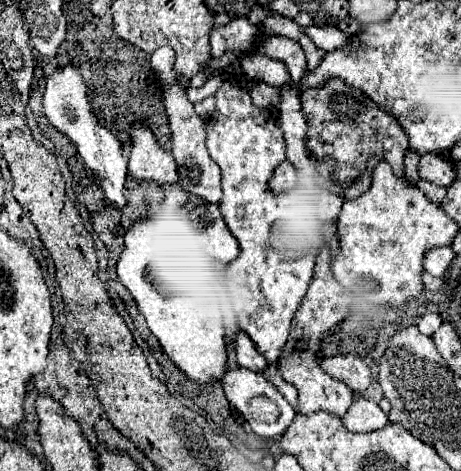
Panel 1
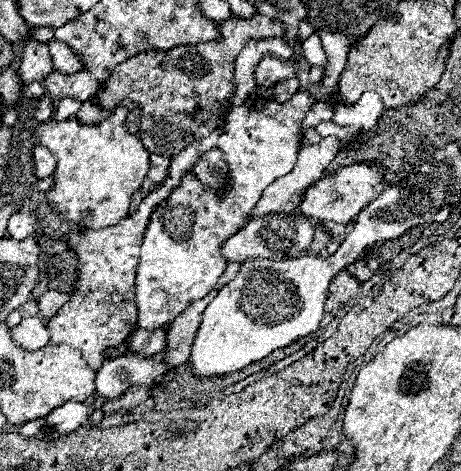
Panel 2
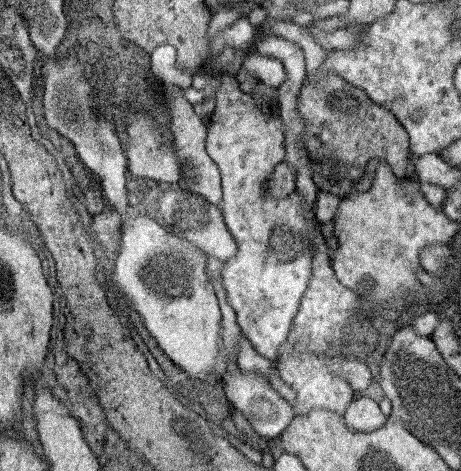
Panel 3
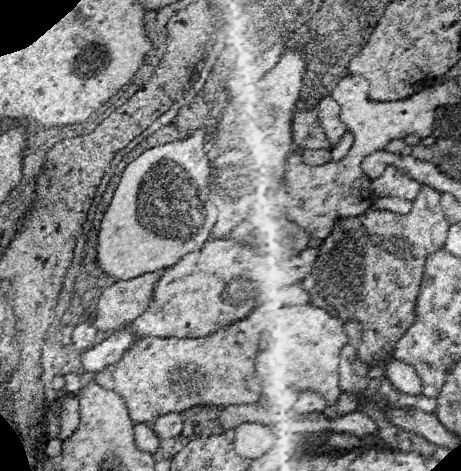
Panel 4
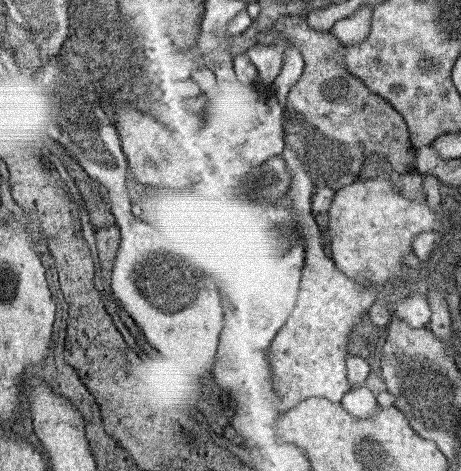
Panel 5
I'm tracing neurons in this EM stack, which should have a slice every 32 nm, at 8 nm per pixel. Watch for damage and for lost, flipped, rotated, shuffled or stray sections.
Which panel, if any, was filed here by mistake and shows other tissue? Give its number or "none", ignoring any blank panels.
none

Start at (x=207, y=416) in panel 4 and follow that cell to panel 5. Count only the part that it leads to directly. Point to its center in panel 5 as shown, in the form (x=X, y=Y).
(x=364, y=337)

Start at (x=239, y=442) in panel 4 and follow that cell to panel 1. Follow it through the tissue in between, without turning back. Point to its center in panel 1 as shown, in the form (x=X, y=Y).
(x=428, y=325)

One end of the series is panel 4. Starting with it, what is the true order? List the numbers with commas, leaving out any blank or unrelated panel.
4, 5, 2, 3, 1

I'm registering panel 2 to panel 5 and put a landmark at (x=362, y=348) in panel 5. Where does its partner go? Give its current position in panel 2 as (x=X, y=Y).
(x=55, y=283)

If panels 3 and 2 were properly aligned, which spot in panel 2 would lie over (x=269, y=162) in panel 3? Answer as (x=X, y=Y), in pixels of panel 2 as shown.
(x=229, y=153)

